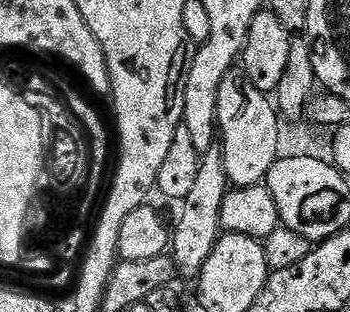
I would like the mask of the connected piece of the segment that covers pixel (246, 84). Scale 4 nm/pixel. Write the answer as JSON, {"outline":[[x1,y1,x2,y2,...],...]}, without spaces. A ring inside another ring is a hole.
{"outline":[[231,72,225,76,217,91,215,123,218,129,222,157,224,158,227,181,237,188,247,188,250,185,263,183,278,157,281,123,273,101,265,93,258,91,244,74]]}

